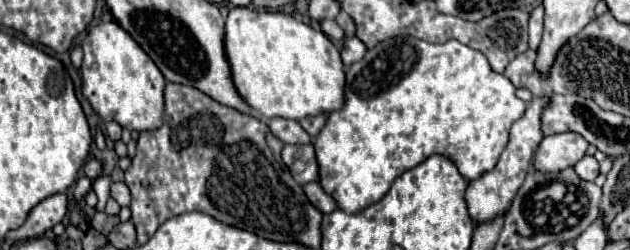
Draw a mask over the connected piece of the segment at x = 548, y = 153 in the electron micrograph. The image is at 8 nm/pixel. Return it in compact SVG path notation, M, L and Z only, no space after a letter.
M563 132L545 136L535 152L533 168L543 174L555 174L569 166L575 166L587 152L587 142L579 134Z

